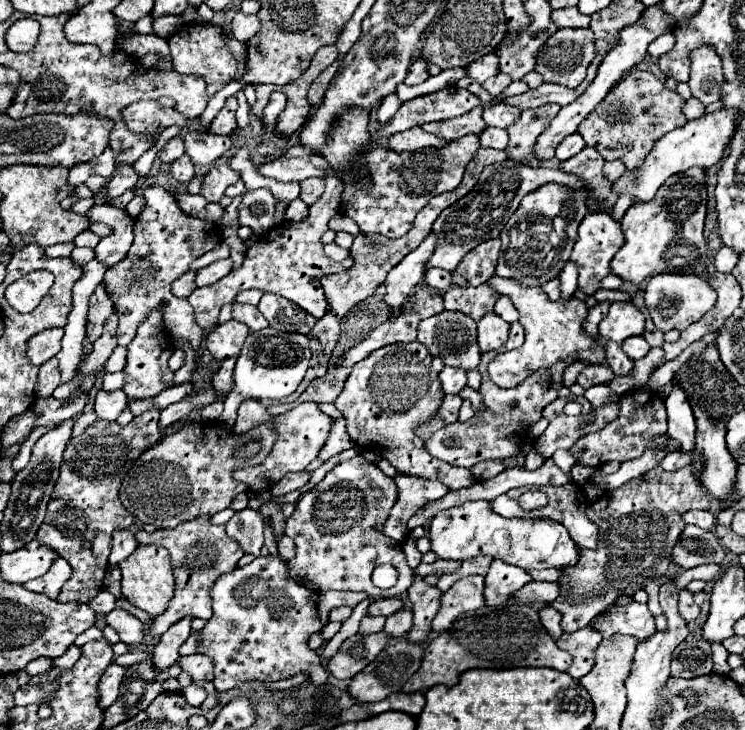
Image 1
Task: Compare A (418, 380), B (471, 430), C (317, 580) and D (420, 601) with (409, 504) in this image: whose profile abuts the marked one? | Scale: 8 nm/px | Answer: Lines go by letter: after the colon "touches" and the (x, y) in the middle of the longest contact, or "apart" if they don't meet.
A: touches (426, 478)
B: apart
C: touches (389, 514)
D: apart

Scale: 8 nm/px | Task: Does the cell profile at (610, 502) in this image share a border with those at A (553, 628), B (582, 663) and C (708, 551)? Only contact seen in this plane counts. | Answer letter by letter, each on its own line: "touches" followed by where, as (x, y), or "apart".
A: touches (561, 616)
B: touches (576, 630)
C: touches (675, 542)

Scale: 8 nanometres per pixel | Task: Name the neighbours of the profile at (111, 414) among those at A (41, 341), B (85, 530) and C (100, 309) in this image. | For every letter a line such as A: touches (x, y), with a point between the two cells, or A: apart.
A: apart
B: touches (106, 420)
C: apart

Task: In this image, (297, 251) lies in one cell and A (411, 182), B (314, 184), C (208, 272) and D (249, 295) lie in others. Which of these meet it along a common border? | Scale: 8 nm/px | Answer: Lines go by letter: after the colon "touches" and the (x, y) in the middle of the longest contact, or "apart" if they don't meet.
A: touches (340, 197)
B: touches (321, 194)
C: touches (225, 276)
D: touches (248, 289)

